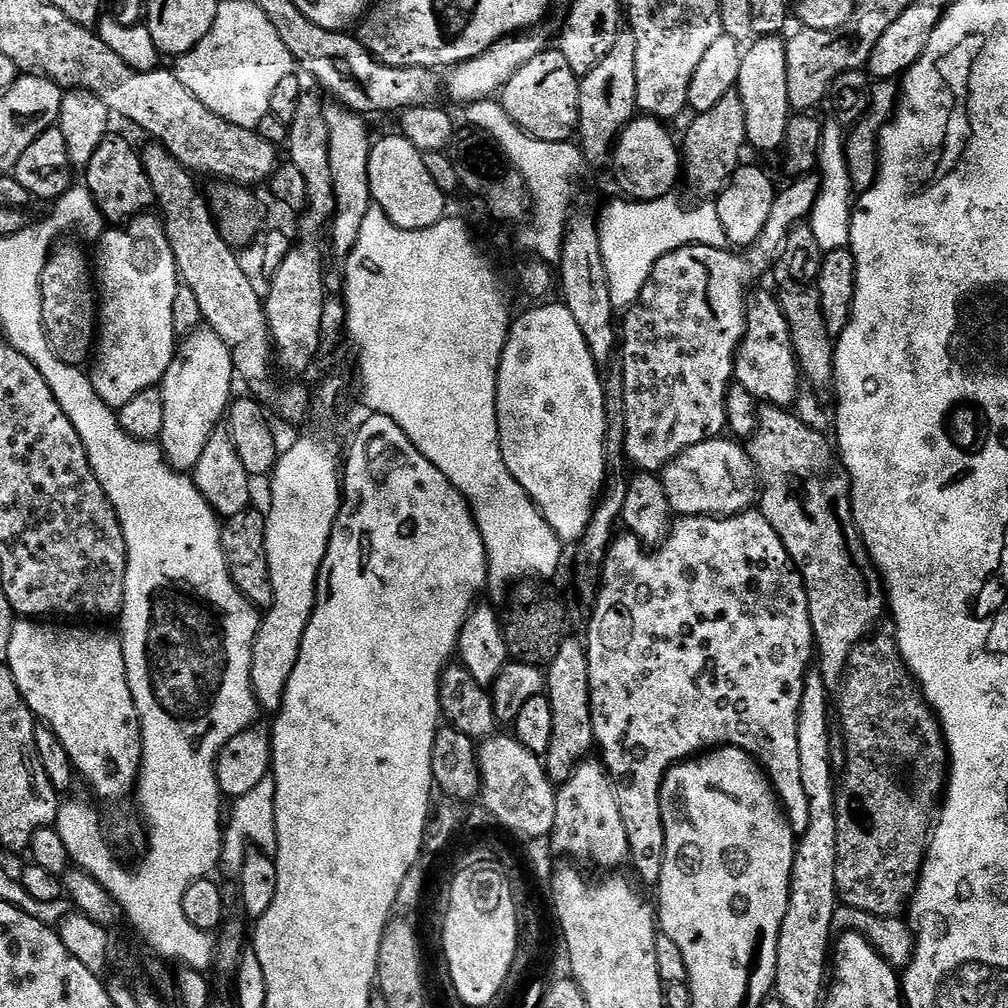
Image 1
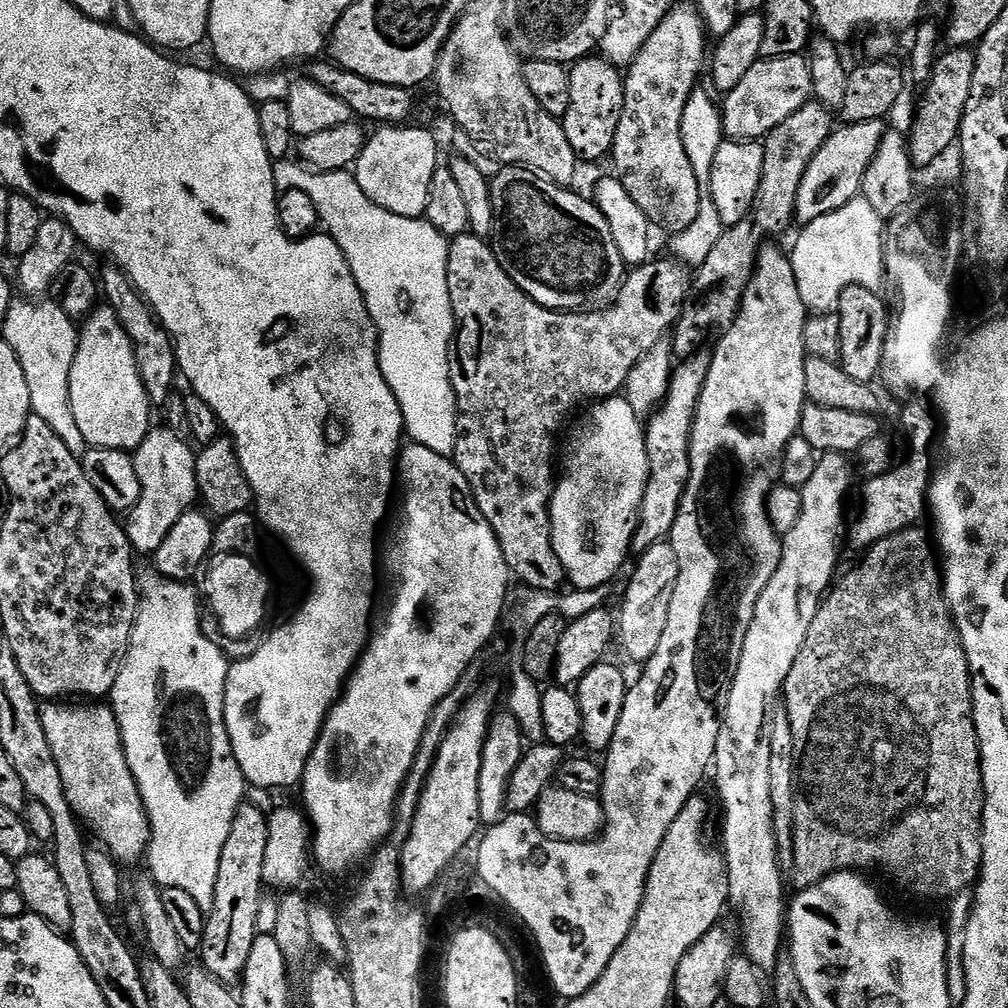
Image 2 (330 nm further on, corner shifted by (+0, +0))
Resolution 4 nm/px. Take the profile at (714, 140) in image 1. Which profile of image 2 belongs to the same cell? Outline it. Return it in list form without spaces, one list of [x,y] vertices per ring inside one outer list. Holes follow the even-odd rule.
[[[803,55],[770,56],[757,60],[754,66],[722,100],[724,135],[729,140],[763,141],[794,110],[813,99],[810,66]]]

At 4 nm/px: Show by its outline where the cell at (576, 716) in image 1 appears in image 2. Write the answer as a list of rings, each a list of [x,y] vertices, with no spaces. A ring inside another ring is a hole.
[[[465,234],[451,237],[448,246],[448,285],[452,299],[452,313],[456,319],[456,335],[454,337],[454,355],[450,359],[450,378],[452,389],[456,395],[456,451],[454,463],[457,470],[466,478],[472,496],[476,500],[478,510],[490,522],[494,534],[498,538],[498,546],[502,546],[502,554],[506,558],[506,566],[513,577],[521,576],[523,583],[529,588],[537,588],[543,592],[555,593],[556,587],[565,583],[564,567],[558,562],[558,554],[554,550],[552,541],[552,490],[554,475],[552,476],[552,455],[557,455],[556,435],[564,424],[564,416],[568,416],[579,404],[587,405],[589,402],[599,402],[617,395],[630,378],[630,370],[646,354],[654,348],[658,341],[665,339],[664,331],[675,329],[680,313],[683,312],[686,301],[690,296],[690,272],[685,265],[675,259],[668,260],[649,259],[647,263],[633,267],[625,275],[616,299],[599,310],[577,310],[575,312],[553,312],[552,309],[534,302],[526,293],[514,283],[510,274],[502,270],[496,253],[493,252],[491,243],[485,237]]]

